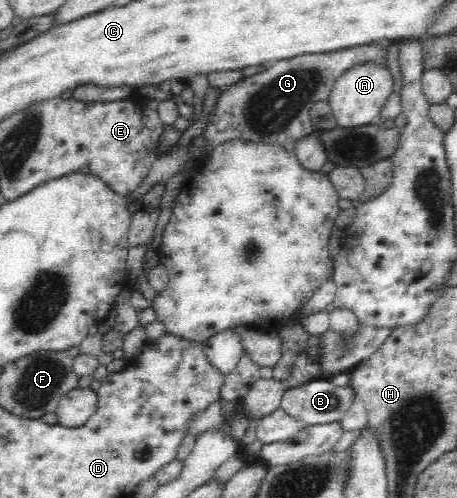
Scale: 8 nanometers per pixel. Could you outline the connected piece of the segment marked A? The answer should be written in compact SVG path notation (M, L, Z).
M366 61L351 66L339 76L327 100L340 127L372 124L377 122L379 112L388 100L388 96L393 93L393 86L393 76L386 64Z

